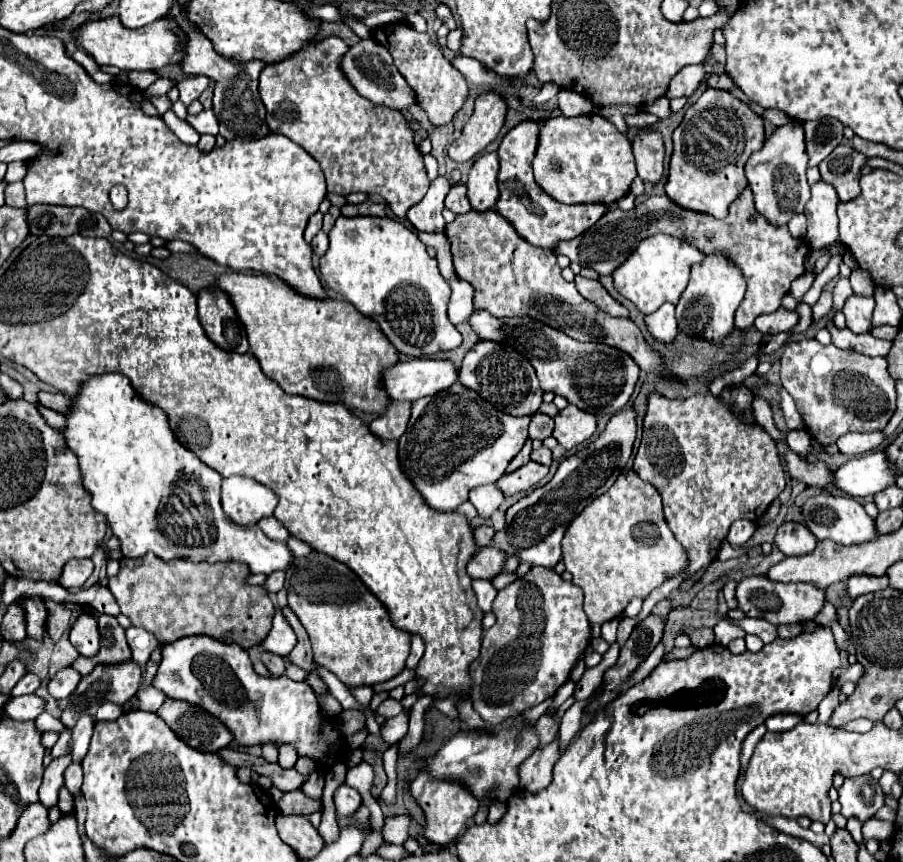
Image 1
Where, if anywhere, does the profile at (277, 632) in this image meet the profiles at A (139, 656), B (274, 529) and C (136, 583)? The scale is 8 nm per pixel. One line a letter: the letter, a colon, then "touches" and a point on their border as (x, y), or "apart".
A: apart
B: apart
C: touches (270, 630)

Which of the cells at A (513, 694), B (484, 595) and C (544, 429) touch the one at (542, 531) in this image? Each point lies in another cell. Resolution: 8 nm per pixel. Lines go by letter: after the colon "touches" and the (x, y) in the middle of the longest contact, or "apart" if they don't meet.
A: touches (543, 566)
B: apart
C: apart

